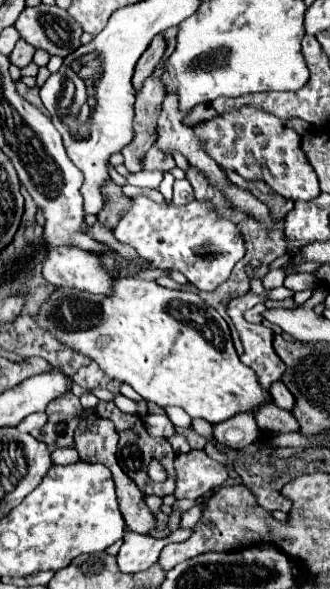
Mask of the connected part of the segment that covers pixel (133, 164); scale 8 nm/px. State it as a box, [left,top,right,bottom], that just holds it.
[122,28,178,174]

